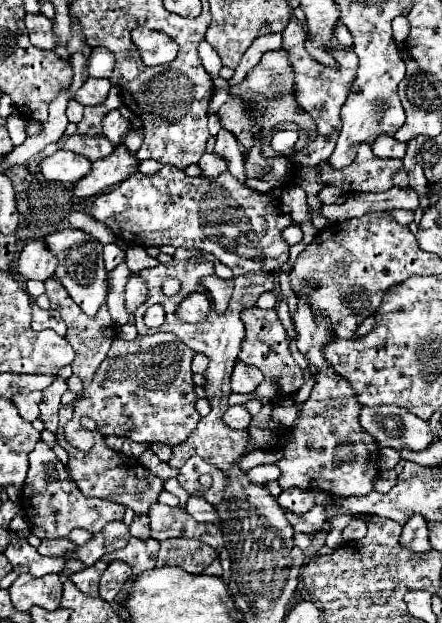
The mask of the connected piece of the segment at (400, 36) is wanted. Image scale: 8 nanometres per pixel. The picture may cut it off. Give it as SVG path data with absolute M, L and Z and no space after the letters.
M396 17L392 21L392 29L394 29L394 39L402 45L406 43L408 35L410 35L410 25L408 25L408 19L406 17Z

